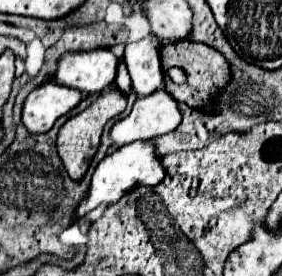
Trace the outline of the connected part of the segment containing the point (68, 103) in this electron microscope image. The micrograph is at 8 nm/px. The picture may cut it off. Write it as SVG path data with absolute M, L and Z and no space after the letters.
M47 81L27 97L23 107L23 125L31 133L47 133L55 121L77 107L81 99L81 91Z

